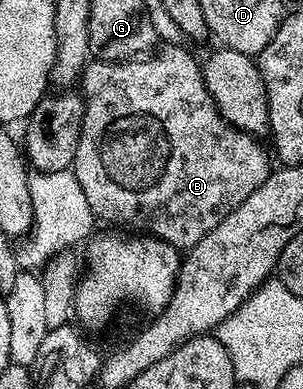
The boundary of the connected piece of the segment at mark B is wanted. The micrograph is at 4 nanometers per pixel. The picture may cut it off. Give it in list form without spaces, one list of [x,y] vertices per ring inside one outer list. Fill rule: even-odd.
[[[161,46],[144,58],[94,59],[86,64],[79,81],[85,109],[71,170],[98,221],[110,220],[110,225],[124,226],[188,250],[207,238],[239,202],[263,186],[271,165],[270,153],[267,148],[265,153],[258,137],[234,128],[221,117],[205,85],[202,65],[181,47]]]

